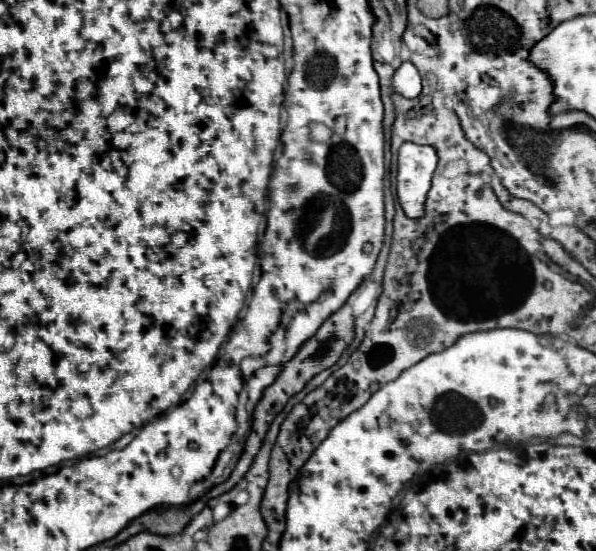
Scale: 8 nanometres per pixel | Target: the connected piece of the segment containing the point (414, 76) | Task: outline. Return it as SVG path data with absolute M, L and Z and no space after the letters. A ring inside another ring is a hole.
M404 61L396 73L394 73L394 81L392 81L392 87L396 93L400 93L402 97L418 97L420 95L420 75L418 75L418 69L410 63L410 61Z

